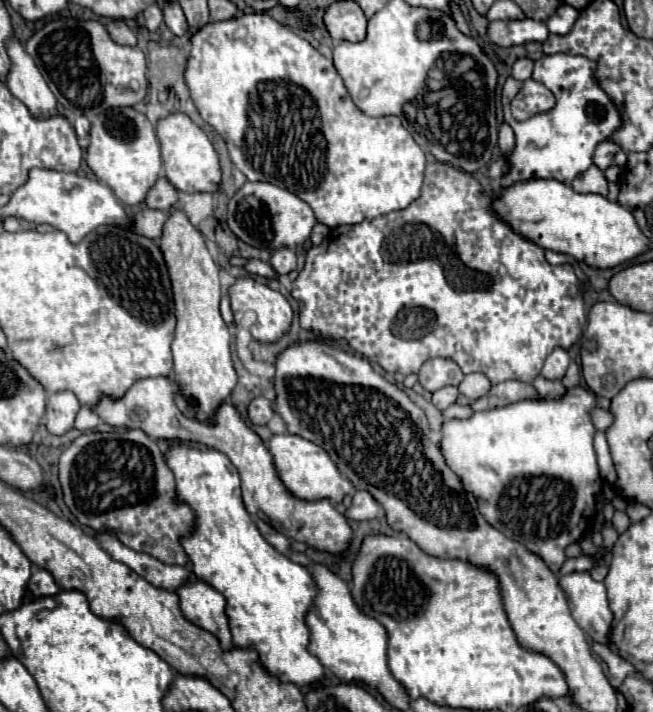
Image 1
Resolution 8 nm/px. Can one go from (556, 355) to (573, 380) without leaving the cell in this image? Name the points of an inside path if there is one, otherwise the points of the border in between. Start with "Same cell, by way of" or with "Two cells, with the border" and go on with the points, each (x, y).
Two cells, with the border (561, 381), (564, 378), (564, 375), (566, 374), (566, 371), (571, 362)

